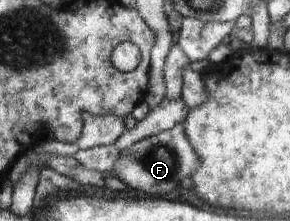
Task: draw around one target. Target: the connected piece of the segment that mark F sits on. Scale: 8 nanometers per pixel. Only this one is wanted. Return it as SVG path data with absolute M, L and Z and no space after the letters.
M176 124L173 128L141 139L123 150L112 170L115 170L119 180L125 182L127 186L151 196L155 194L159 196L176 190L185 177L191 178L199 168L199 164L201 164L199 156L188 138L185 126Z

